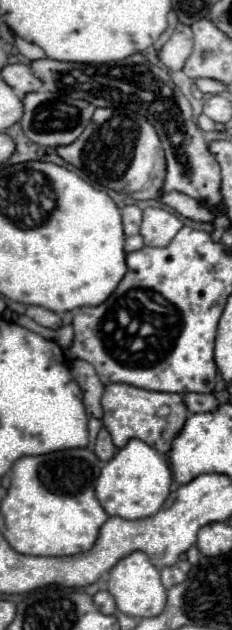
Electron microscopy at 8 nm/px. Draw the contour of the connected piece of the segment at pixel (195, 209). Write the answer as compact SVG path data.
M168 192L166 196L162 194L162 202L170 208L174 208L178 214L182 214L184 218L190 220L202 220L202 222L210 222L214 216L208 208L202 208L198 200L192 200L180 192Z

